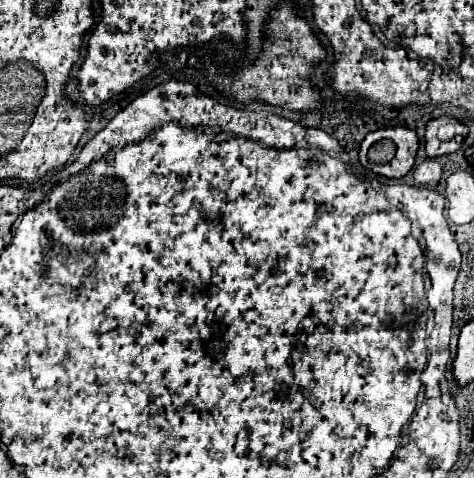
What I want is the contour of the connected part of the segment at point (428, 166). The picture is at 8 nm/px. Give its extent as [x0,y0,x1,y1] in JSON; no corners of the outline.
[413,160,443,186]

